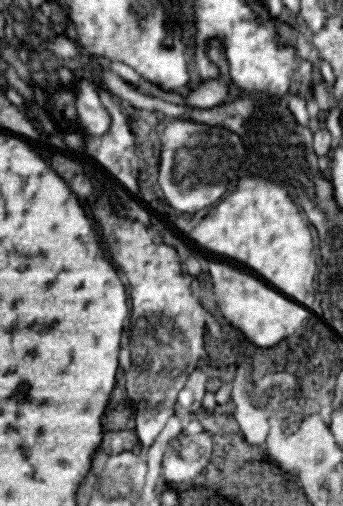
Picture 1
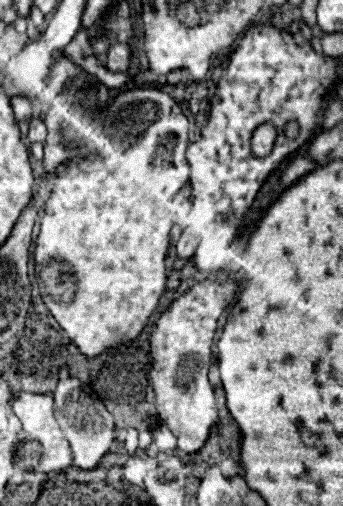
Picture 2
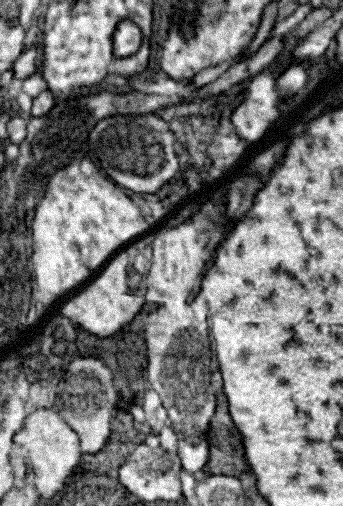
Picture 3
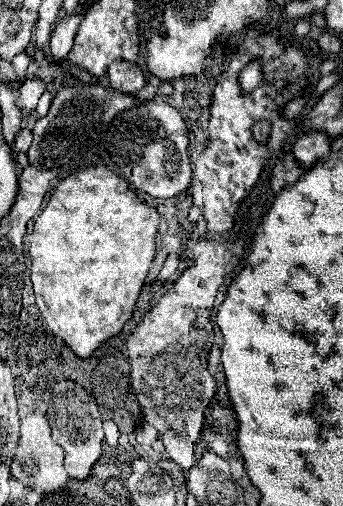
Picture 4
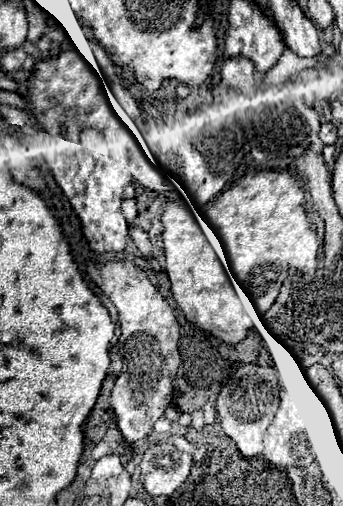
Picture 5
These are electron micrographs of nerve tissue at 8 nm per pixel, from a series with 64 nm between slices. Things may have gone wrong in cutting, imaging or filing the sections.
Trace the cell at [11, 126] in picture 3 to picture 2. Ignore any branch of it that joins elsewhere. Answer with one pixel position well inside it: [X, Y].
[38, 131]

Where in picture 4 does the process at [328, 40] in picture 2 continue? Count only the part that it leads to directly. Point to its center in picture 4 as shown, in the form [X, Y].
[331, 44]

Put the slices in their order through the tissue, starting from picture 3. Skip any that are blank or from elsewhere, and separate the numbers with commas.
3, 1, 4, 5, 2

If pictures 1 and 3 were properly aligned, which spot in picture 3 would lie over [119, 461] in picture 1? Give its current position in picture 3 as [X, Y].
[223, 480]

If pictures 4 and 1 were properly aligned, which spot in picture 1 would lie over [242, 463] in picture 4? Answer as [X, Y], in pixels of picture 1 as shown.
[96, 456]

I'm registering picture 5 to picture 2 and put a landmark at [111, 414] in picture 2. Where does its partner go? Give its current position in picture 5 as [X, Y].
[218, 401]

